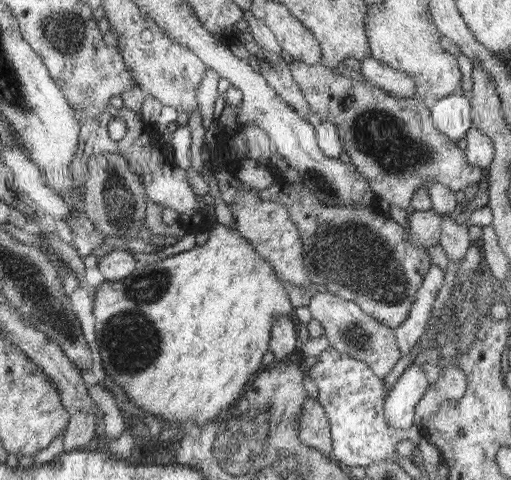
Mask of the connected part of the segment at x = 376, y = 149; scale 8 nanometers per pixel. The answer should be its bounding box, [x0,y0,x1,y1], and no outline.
[290,61,483,210]

